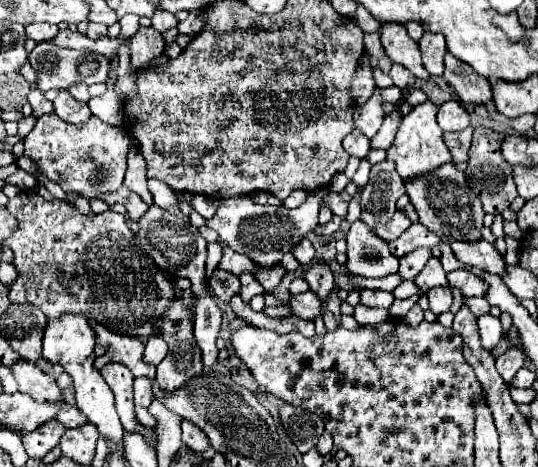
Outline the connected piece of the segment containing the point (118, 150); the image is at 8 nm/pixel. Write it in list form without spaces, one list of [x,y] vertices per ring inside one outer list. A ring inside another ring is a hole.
[[[43,114],[37,118],[33,130],[23,138],[23,156],[31,158],[37,170],[57,182],[65,192],[75,192],[85,198],[99,198],[105,192],[115,192],[123,184],[127,170],[129,136],[117,126],[109,126],[91,116],[83,126],[59,120],[55,114]]]

